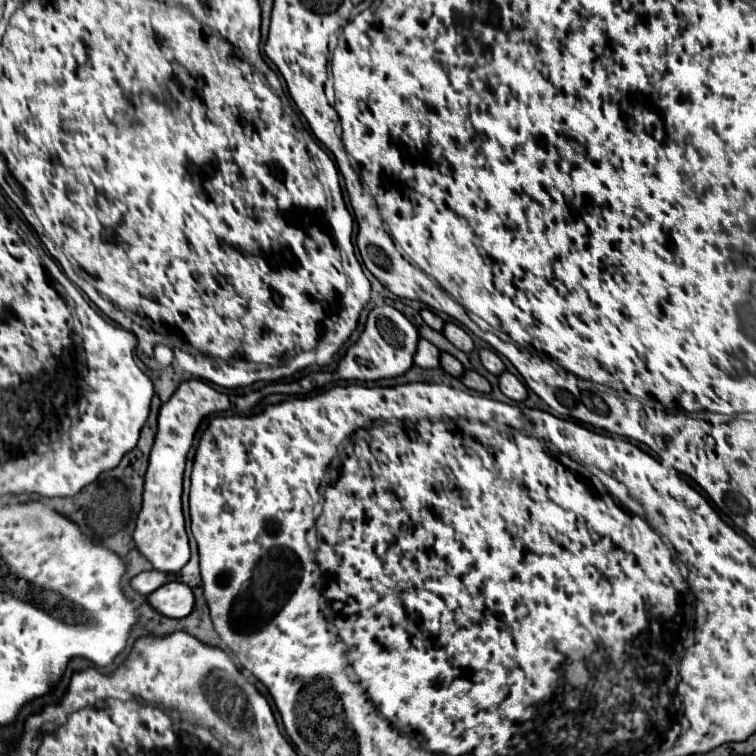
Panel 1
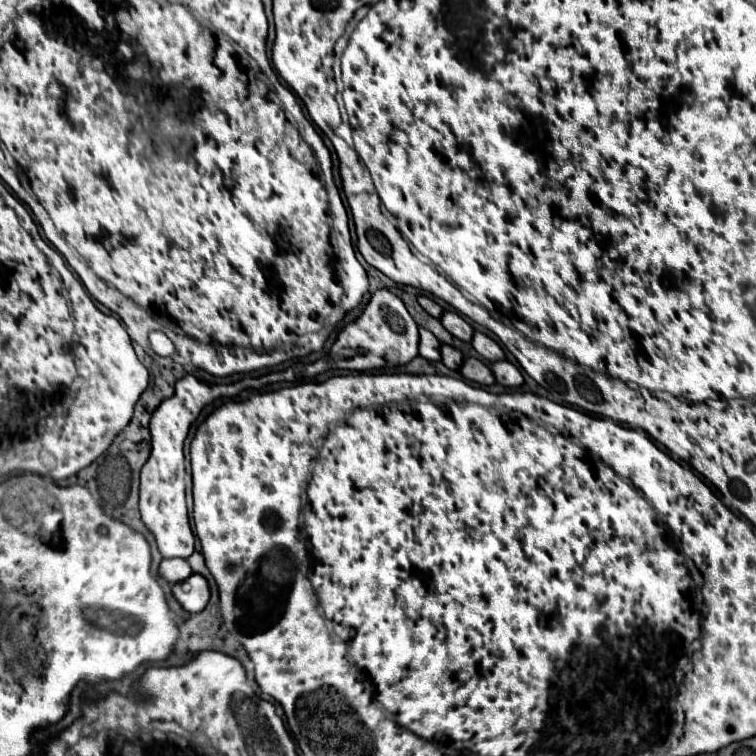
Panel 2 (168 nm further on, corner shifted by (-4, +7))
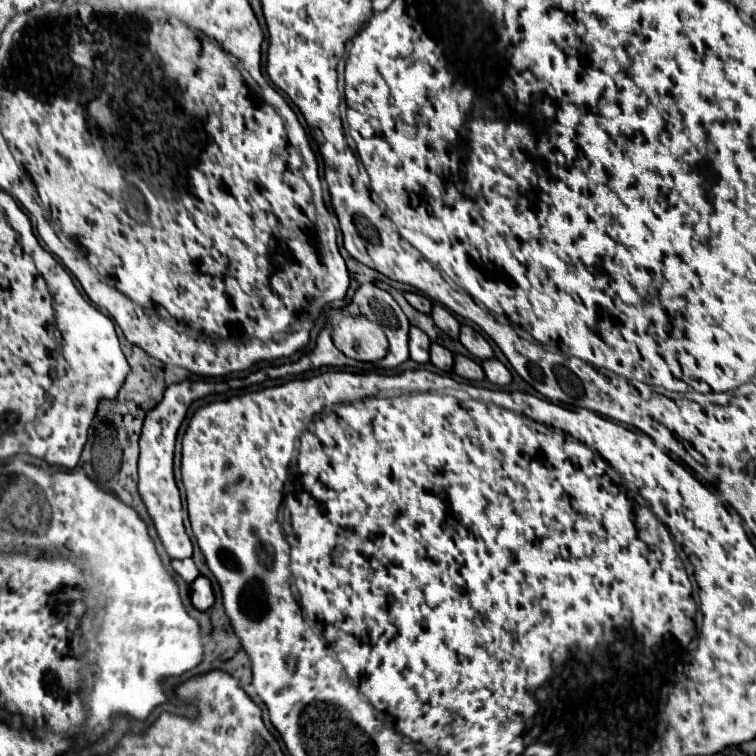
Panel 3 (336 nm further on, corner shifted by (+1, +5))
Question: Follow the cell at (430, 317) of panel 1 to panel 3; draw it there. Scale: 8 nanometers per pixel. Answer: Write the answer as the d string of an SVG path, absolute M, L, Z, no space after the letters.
M406 291L404 297L406 297L406 301L408 301L416 311L430 315L430 311L432 311L432 301L430 301L428 297L424 297L424 295L420 295L420 293L412 293L412 291Z

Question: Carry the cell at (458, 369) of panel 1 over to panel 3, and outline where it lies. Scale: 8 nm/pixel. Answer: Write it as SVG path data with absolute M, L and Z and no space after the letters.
M432 343L430 345L430 363L436 365L438 369L450 373L452 371L452 363L454 363L454 355L446 347L442 347L438 343Z

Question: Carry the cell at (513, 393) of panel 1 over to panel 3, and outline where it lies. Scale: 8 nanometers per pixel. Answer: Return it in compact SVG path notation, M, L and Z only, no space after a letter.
M492 357L492 359L488 359L488 361L482 361L482 369L484 369L484 373L486 373L486 379L488 379L490 383L494 383L494 385L504 387L504 385L510 385L510 381L512 381L510 371L508 371L496 357Z

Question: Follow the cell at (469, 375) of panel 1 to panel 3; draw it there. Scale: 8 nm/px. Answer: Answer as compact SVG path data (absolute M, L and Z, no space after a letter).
M454 355L454 373L464 379L470 379L470 381L484 379L484 371L482 371L480 363L476 363L474 359L464 357L464 355Z

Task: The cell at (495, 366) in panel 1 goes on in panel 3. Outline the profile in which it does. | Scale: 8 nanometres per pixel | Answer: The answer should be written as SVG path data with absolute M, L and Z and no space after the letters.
M462 325L462 327L460 327L460 343L462 343L474 357L478 357L478 359L482 359L482 361L494 357L494 351L492 351L490 343L488 343L478 331L474 331L474 329L468 327L468 325Z

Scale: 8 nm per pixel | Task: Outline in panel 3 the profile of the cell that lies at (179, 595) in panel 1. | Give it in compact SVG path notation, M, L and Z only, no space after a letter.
M200 575L198 579L194 579L192 585L190 585L190 589L192 589L192 603L194 603L196 609L206 611L206 609L210 609L214 605L212 585L210 585L210 581L206 577Z

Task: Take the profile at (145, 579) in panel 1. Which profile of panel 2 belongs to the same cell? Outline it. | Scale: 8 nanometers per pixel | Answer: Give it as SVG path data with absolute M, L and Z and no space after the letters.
M163 559L159 565L159 575L169 583L179 583L191 575L191 567L185 559Z

